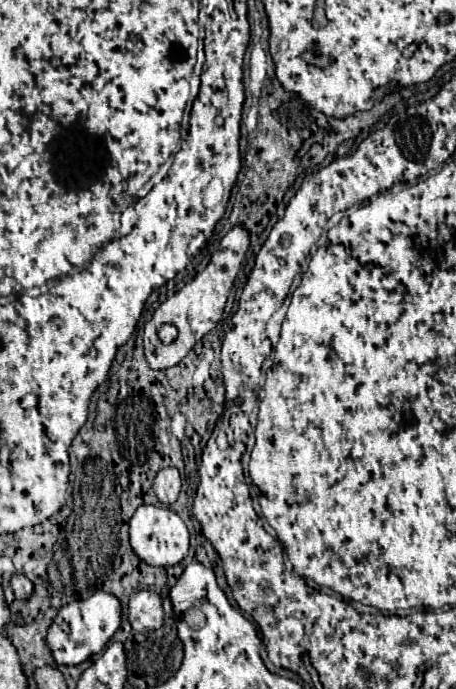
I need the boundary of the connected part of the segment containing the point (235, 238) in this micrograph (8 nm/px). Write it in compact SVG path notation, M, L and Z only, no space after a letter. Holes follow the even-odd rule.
M235 225L221 239L209 265L191 283L187 283L183 289L179 289L173 297L169 297L165 303L161 303L155 309L151 321L145 323L145 333L143 333L145 357L147 357L147 363L151 365L151 369L169 369L169 367L177 365L193 349L193 345L197 341L201 341L201 337L207 335L217 325L217 321L223 317L223 309L225 309L229 291L233 287L235 275L239 273L241 261L245 259L247 251L249 251L249 231L243 225ZM163 323L173 323L179 329L179 337L169 345L163 345L157 337L157 329Z

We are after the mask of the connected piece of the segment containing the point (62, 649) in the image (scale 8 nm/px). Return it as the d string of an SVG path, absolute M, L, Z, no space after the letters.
M97 591L89 599L67 603L59 609L53 625L47 633L47 645L51 647L51 653L57 663L61 665L79 665L87 661L89 657L101 653L107 645L107 641L115 635L115 631L121 625L121 603L115 595Z

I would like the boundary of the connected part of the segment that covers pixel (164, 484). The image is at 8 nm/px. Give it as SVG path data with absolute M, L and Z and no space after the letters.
M165 467L157 473L157 477L153 481L153 491L165 507L169 507L177 501L179 489L181 489L181 477L179 477L177 467Z

